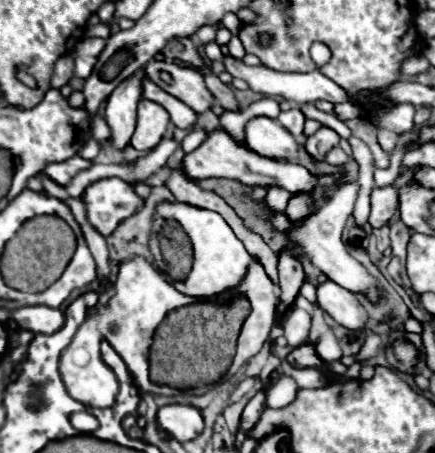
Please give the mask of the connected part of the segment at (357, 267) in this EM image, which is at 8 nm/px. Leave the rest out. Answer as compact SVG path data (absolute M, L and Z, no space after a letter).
M350 182L350 184L344 184L336 190L336 194L332 196L332 200L322 206L320 210L314 210L310 216L302 218L302 220L290 220L286 216L286 212L272 212L266 204L266 188L262 186L252 186L250 192L248 192L248 198L260 206L260 212L264 216L268 216L268 224L272 226L274 232L280 232L286 236L286 240L296 246L310 262L312 266L316 266L320 272L324 272L330 280L334 280L338 286L350 290L350 292L364 292L366 296L370 296L372 300L376 300L380 296L380 290L378 290L378 280L374 276L370 276L362 264L358 260L354 260L344 242L342 242L342 230L344 230L344 224L346 224L346 218L352 214L354 210L354 202L356 202L356 194L358 194L358 184L356 182Z

